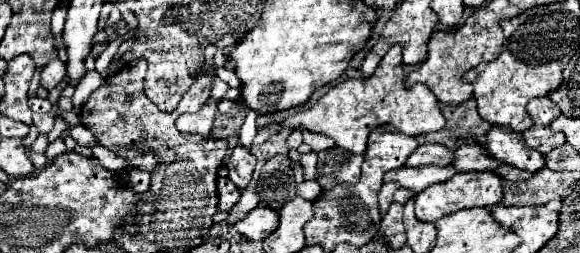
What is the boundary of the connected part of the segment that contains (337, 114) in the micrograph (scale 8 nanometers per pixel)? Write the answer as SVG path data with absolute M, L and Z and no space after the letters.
M391 46L391 50L379 62L373 76L343 80L339 86L333 86L323 98L319 98L317 104L313 104L313 108L301 110L279 124L269 124L261 128L257 132L257 146L283 128L305 128L309 132L319 132L333 138L337 146L349 150L351 154L363 154L369 132L379 124L393 124L399 132L409 136L441 130L445 126L445 118L439 110L435 94L423 84L419 84L419 88L407 88L403 82L405 74L401 62L401 48Z

